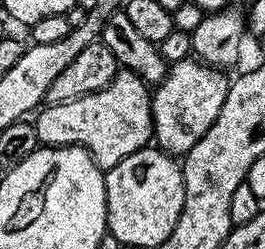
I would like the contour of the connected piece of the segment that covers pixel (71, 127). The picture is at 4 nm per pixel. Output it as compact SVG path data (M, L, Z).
M117 69L106 88L74 100L45 105L35 115L34 125L40 146L82 146L92 153L101 168L113 166L153 141L149 83L134 72Z

